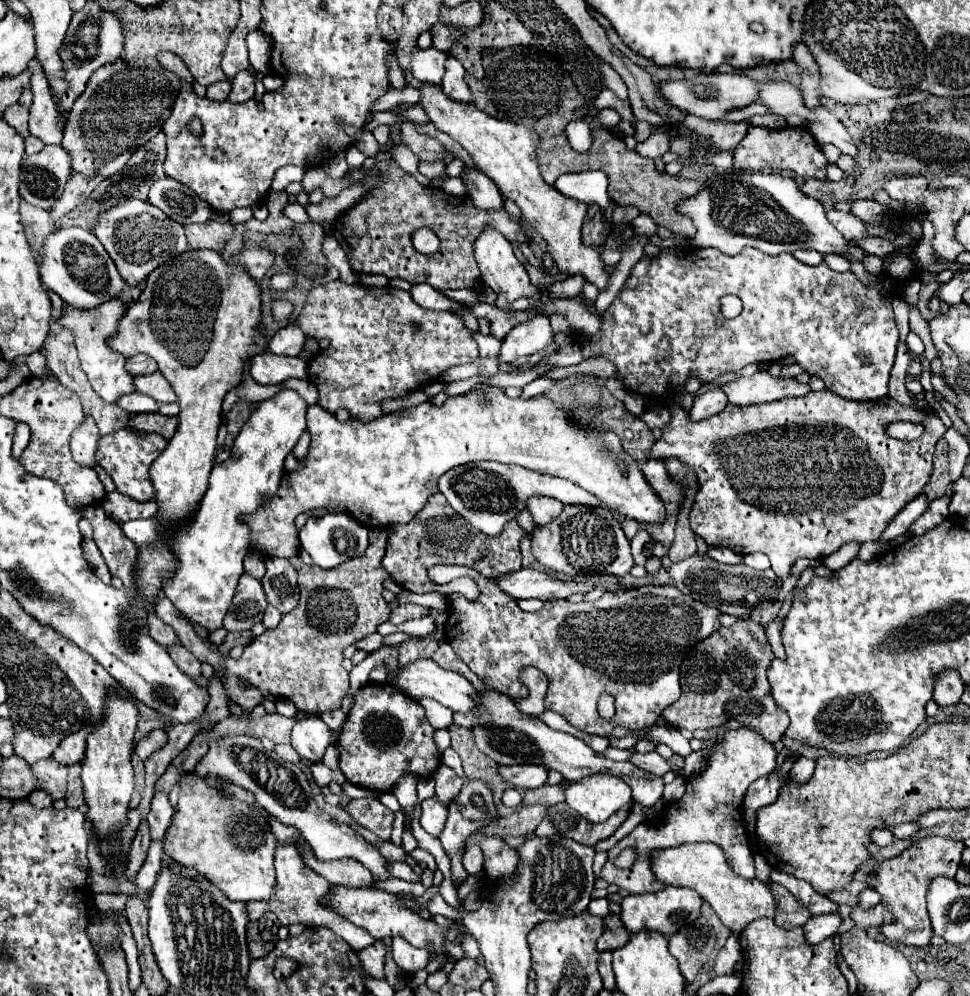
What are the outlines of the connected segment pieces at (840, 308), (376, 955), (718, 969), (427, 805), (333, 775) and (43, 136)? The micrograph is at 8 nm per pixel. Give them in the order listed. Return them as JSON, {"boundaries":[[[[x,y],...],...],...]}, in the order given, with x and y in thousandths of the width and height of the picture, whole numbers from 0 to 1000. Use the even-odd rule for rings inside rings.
{"boundaries":[[[[713,249],[705,255],[693,255],[693,253],[685,253],[680,257],[674,257],[670,259],[668,263],[662,259],[660,265],[654,269],[654,273],[649,275],[647,283],[641,287],[639,295],[633,299],[633,303],[627,307],[627,311],[623,311],[619,315],[619,321],[621,321],[621,329],[616,335],[608,337],[608,335],[594,335],[592,341],[600,347],[600,355],[602,359],[614,359],[614,357],[621,357],[625,361],[629,361],[633,367],[635,367],[635,380],[639,380],[641,388],[647,390],[649,394],[656,394],[656,396],[662,396],[662,398],[668,398],[668,400],[691,400],[695,398],[695,390],[701,388],[701,386],[707,386],[711,376],[715,376],[722,386],[734,386],[740,378],[748,376],[748,373],[761,373],[765,371],[769,365],[788,365],[788,363],[802,363],[804,359],[808,357],[819,357],[823,367],[829,369],[835,378],[841,378],[845,382],[849,382],[852,390],[868,400],[874,400],[874,402],[885,402],[885,404],[891,404],[891,402],[905,402],[905,400],[911,400],[915,396],[915,380],[918,380],[918,371],[920,371],[920,365],[922,365],[922,357],[924,357],[924,347],[926,347],[926,329],[924,329],[924,323],[922,323],[922,313],[920,313],[920,299],[926,291],[926,281],[920,279],[915,273],[909,273],[901,287],[893,287],[889,285],[880,273],[860,273],[856,271],[852,264],[848,262],[842,267],[831,266],[825,261],[821,261],[816,255],[812,253],[806,253],[802,257],[792,257],[792,255],[786,255],[786,251],[777,251],[777,249],[769,249],[765,251],[765,255],[759,255],[759,257],[753,257],[748,261],[748,255],[744,255],[742,251],[736,251],[736,249]],[[746,295],[761,295],[761,299],[765,301],[767,305],[767,311],[763,313],[763,317],[755,319],[755,321],[748,321],[742,313],[742,299]],[[887,357],[893,357],[897,363],[891,365],[887,361]]],[[[384,948],[369,956],[369,962],[375,962],[375,966],[377,966],[377,970],[373,970],[373,972],[384,982],[396,982],[396,960],[398,960],[398,950],[394,950],[394,948]]],[[[755,938],[751,942],[751,946],[746,948],[746,952],[740,956],[740,962],[734,970],[734,980],[732,982],[738,982],[738,980],[748,980],[748,978],[755,978],[757,976],[757,968],[763,964],[763,944],[761,944],[761,938]]],[[[441,801],[435,805],[435,819],[433,819],[433,829],[445,837],[452,839],[460,827],[462,821],[462,813],[452,805],[452,801]]],[[[332,765],[330,767],[324,767],[320,773],[322,773],[322,779],[324,779],[324,783],[326,783],[328,789],[338,789],[342,783],[348,785],[348,787],[355,787],[357,785],[357,781],[355,781],[355,777],[351,773],[340,773]]],[[[37,58],[31,60],[31,86],[35,92],[35,102],[31,106],[31,135],[39,137],[45,145],[62,145],[66,137],[66,122],[56,106],[52,84],[47,84],[47,74]]]]}

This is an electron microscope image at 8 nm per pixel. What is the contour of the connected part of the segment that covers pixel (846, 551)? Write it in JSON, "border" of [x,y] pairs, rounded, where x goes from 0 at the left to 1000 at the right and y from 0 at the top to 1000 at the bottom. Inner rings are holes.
{"border":[[[875,544],[870,546],[863,554],[848,562],[848,567],[857,572],[865,572],[876,565],[886,555],[887,546]]]}

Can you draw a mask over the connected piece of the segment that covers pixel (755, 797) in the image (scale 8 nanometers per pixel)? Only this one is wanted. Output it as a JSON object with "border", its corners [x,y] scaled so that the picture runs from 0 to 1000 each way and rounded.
{"border":[[[810,761],[810,765],[796,777],[788,779],[788,781],[781,781],[779,785],[773,787],[769,799],[767,799],[767,823],[769,823],[769,831],[773,835],[773,839],[777,839],[777,823],[779,823],[779,815],[798,805],[802,795],[804,795],[804,789],[808,787],[808,783],[812,781],[812,775],[816,771],[816,763]]]}

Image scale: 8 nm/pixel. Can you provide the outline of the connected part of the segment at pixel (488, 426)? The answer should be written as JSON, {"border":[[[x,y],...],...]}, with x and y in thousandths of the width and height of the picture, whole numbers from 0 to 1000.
{"border":[[[505,388],[499,396],[482,394],[476,398],[460,400],[456,408],[449,408],[445,402],[439,402],[431,408],[410,412],[404,416],[396,416],[386,424],[369,424],[361,420],[351,424],[338,412],[324,406],[318,410],[315,422],[318,432],[322,436],[320,450],[315,458],[309,462],[309,470],[303,474],[295,474],[287,496],[282,500],[274,500],[274,504],[262,514],[249,518],[249,524],[258,528],[258,548],[266,552],[270,558],[287,558],[301,560],[309,554],[307,534],[303,522],[307,516],[336,510],[336,512],[353,512],[373,524],[377,530],[402,528],[402,526],[421,526],[429,514],[433,514],[443,496],[452,494],[452,480],[472,468],[493,462],[511,462],[522,466],[534,466],[546,472],[555,472],[559,476],[577,478],[604,494],[612,496],[623,508],[629,512],[654,520],[660,526],[685,522],[685,506],[676,498],[676,494],[668,488],[658,464],[641,450],[641,442],[631,432],[612,432],[608,428],[600,428],[594,424],[594,414],[586,404],[573,406],[563,398],[551,400],[524,400],[518,390]]]}

